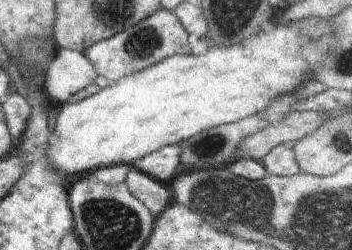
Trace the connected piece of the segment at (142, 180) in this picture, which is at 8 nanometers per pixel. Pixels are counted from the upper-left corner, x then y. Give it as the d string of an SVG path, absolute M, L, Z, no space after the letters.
M131 167L128 171L125 184L132 196L140 200L155 216L164 212L164 209L169 207L170 199L173 198L169 184L152 178L136 167Z

